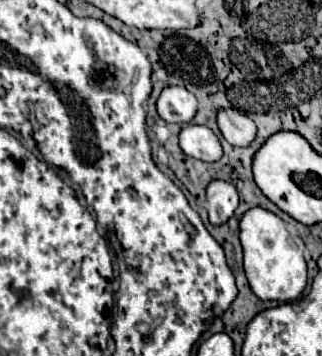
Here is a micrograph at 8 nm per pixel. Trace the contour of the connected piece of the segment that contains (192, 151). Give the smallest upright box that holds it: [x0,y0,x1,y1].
[180,125,224,163]

